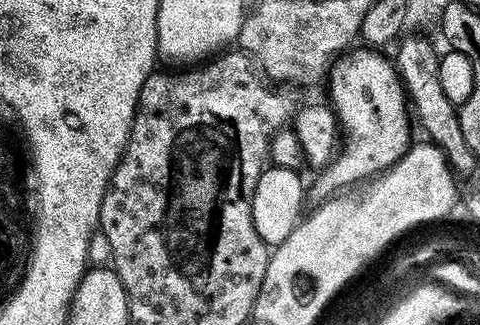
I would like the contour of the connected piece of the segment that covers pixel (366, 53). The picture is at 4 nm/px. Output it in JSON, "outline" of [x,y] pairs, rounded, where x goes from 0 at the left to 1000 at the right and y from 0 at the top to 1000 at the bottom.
{"outline":[[[783,151],[742,154],[727,154],[706,172],[688,209],[688,243],[692,231],[688,326],[700,348],[700,375],[713,406],[713,449],[692,498],[660,535],[667,542],[658,551],[658,588],[667,606],[698,603],[710,582],[756,566],[817,514],[850,465],[863,428],[856,397],[850,394],[854,314],[823,191],[810,172],[806,182],[800,163]]]}

